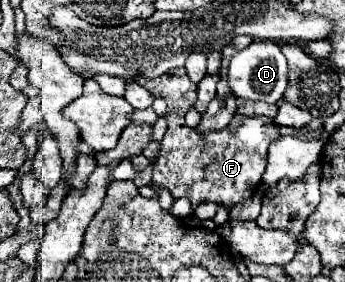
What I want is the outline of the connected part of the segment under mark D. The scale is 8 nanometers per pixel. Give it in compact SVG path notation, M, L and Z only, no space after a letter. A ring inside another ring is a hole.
M253 41L249 47L237 51L229 63L229 87L235 97L277 103L287 87L287 59L273 41Z

